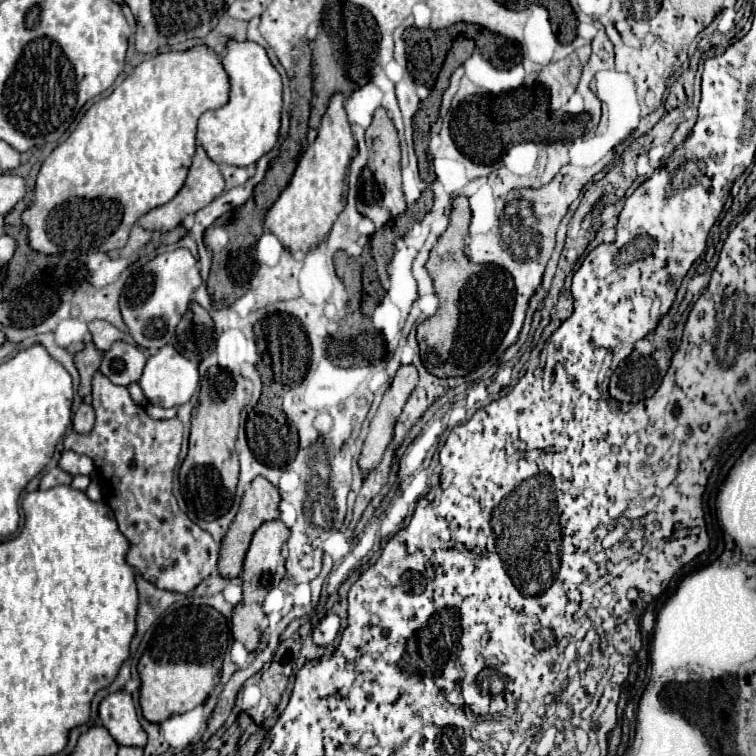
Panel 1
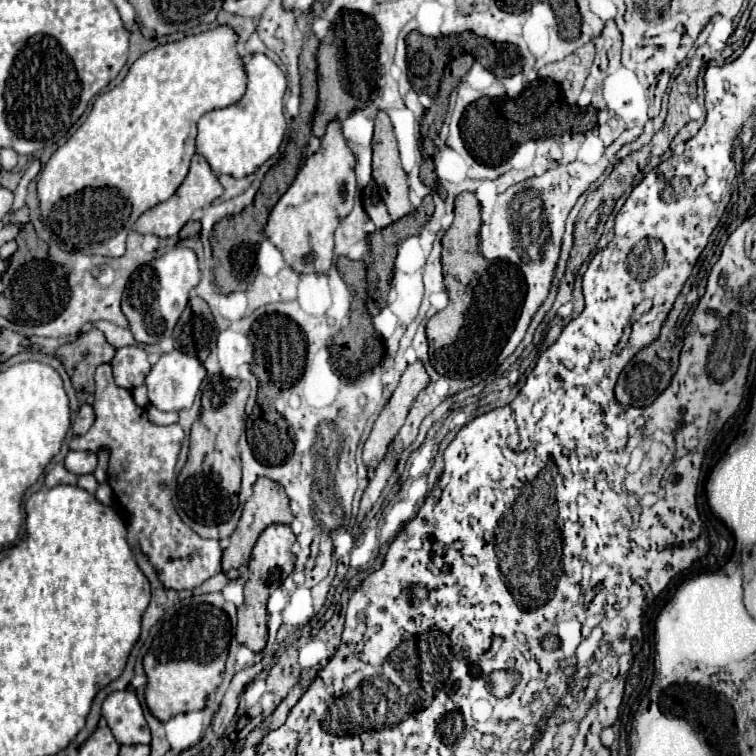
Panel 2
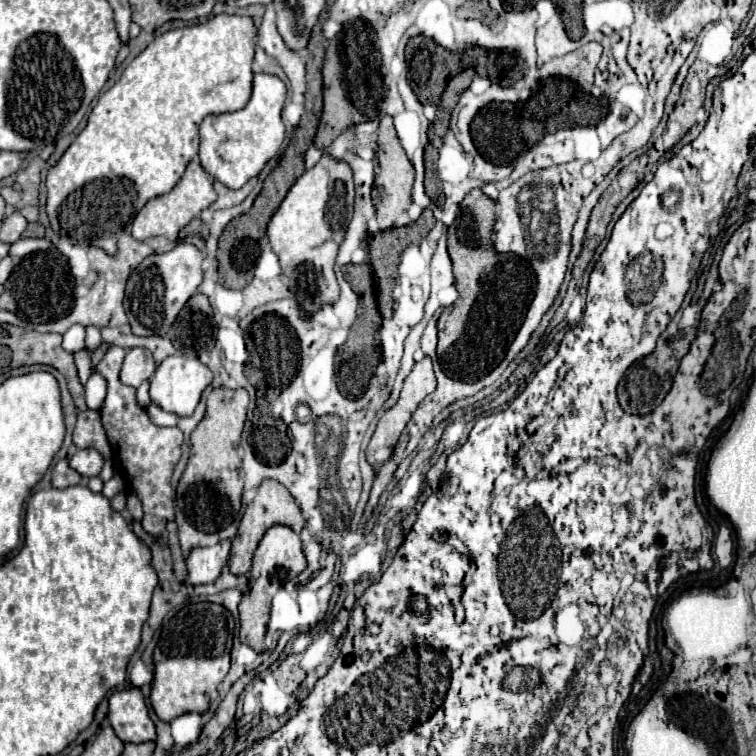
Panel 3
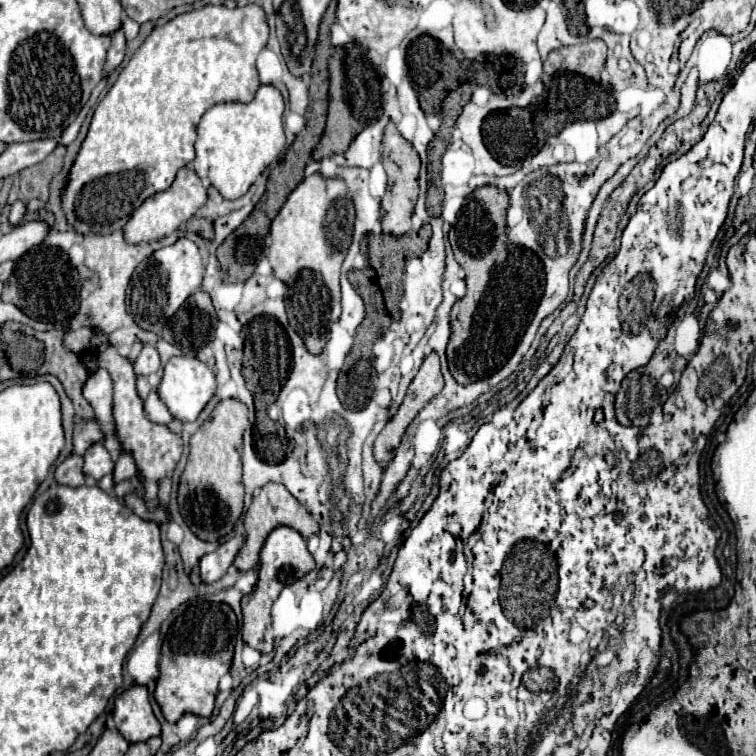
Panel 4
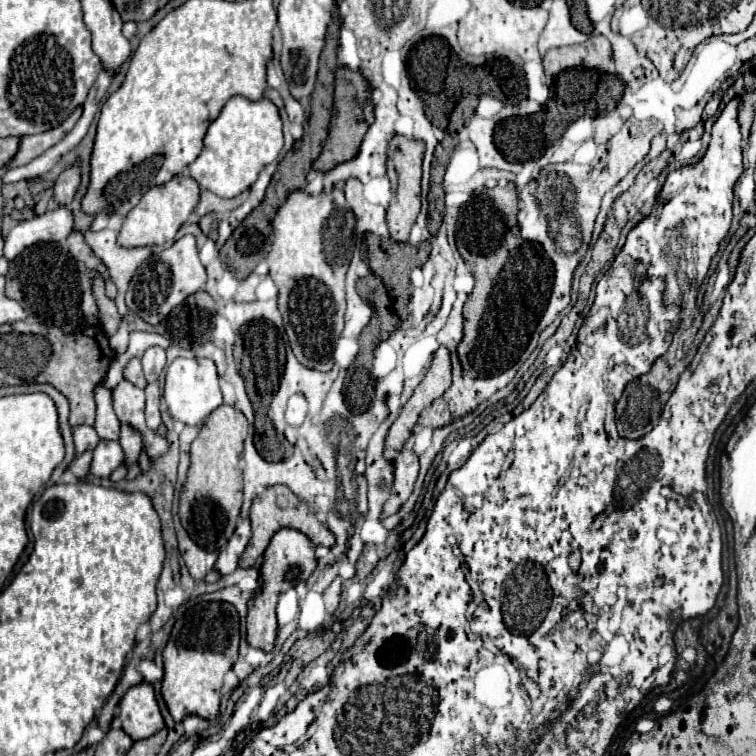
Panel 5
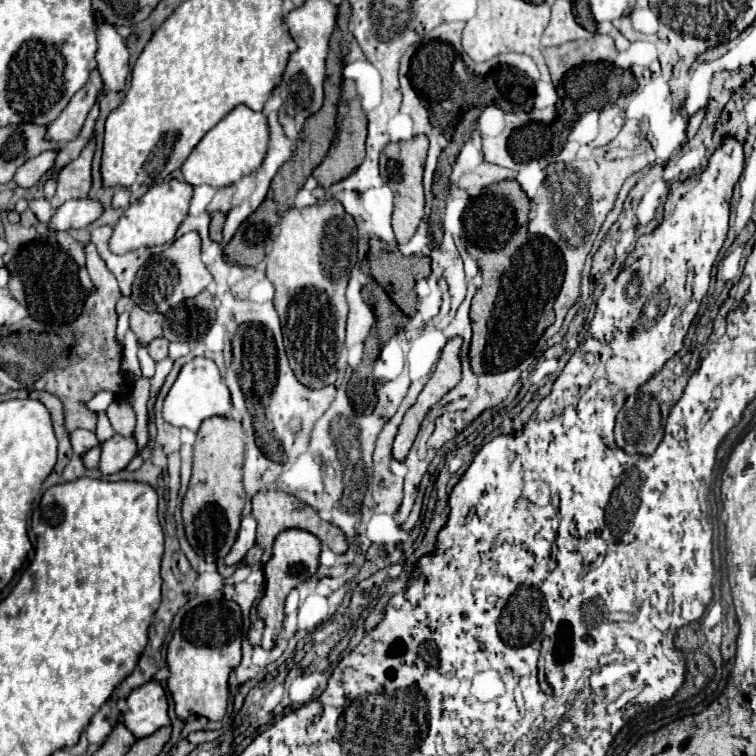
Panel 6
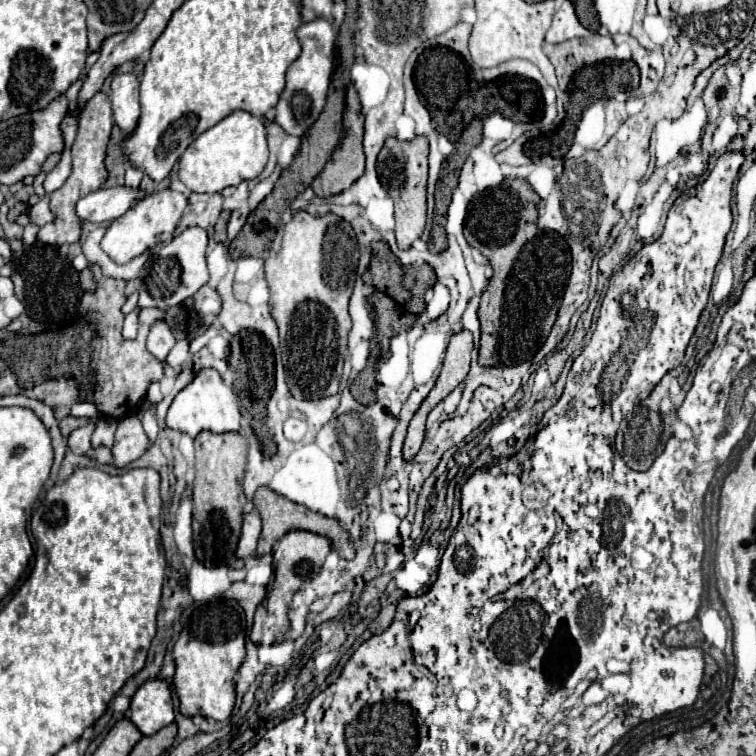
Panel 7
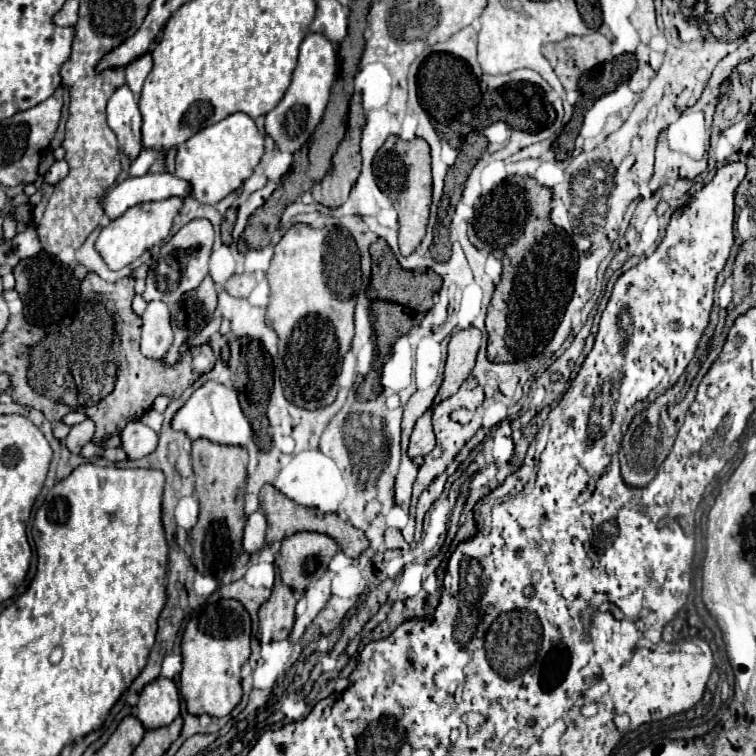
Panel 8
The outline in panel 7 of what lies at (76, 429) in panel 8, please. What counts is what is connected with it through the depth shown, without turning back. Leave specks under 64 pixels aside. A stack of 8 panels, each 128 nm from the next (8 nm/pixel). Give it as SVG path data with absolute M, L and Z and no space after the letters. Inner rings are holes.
M90 420L88 426L84 428L76 428L70 438L68 438L68 446L74 454L90 454L92 452L92 444L90 444L90 436L94 432L94 424L96 420Z

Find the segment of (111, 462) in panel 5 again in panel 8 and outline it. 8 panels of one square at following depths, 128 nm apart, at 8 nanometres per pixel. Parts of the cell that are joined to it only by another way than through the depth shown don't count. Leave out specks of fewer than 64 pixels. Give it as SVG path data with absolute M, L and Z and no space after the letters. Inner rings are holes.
M134 420L124 426L124 430L120 432L120 440L122 440L122 448L124 448L126 456L130 460L138 460L156 450L158 436L152 428Z

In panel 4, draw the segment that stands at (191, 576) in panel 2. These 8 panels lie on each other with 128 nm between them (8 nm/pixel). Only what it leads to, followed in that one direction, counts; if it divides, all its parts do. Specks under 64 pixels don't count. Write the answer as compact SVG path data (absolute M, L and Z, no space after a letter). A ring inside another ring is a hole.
M108 346L100 356L100 366L104 366L114 382L114 422L116 422L116 436L122 444L124 452L130 452L138 474L142 478L144 484L144 500L148 500L148 508L152 508L152 504L160 504L158 500L158 484L162 478L170 476L182 456L182 436L170 432L166 426L162 424L154 424L144 416L142 410L142 400L136 392L136 376L132 370L132 362L124 356L118 354L118 350L114 346ZM234 536L234 538L226 540L224 544L220 544L214 552L202 556L198 562L202 582L208 584L208 582L216 582L218 578L222 578L226 574L226 570L230 568L232 560L236 558L242 544L244 544L244 536Z

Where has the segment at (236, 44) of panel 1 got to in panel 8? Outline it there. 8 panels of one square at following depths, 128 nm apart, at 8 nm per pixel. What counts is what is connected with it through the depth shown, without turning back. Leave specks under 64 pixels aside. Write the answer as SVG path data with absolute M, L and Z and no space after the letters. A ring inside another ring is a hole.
M234 112L218 124L196 132L190 140L178 146L176 176L188 180L192 188L192 198L204 204L216 204L224 196L236 192L244 184L244 180L254 174L262 156L264 136L260 134L256 122L244 112Z

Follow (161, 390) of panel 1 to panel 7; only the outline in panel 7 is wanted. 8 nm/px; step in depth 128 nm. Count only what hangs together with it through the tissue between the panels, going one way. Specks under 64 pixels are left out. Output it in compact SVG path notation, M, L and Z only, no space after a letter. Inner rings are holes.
M202 368L196 372L190 384L186 384L176 398L172 400L168 414L166 414L166 426L172 430L186 432L188 436L196 438L198 432L210 430L210 432L234 432L240 428L240 402L238 396L232 392L230 386L224 384L220 374L214 368Z

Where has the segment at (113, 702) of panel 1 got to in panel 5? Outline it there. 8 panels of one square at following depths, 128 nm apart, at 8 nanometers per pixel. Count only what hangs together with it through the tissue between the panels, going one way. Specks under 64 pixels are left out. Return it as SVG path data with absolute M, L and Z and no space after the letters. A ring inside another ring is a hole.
M138 684L132 686L124 698L120 700L120 714L122 730L134 740L144 740L158 730L164 728L164 720L156 702L156 694L152 684Z

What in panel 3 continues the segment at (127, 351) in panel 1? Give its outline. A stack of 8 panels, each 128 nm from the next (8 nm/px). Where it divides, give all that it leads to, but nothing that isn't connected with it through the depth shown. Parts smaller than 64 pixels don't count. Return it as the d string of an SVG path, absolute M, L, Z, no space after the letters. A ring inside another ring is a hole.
M132 348L126 352L122 370L120 370L120 380L122 384L128 384L132 388L138 388L144 380L148 380L156 370L152 352L148 348Z

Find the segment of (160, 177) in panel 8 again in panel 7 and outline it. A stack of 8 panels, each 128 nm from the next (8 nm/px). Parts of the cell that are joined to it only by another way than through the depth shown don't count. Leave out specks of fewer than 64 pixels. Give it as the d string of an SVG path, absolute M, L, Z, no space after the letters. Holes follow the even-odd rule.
M100 188L76 202L76 216L82 222L108 222L122 216L130 206L134 206L144 194L140 190L120 188Z

